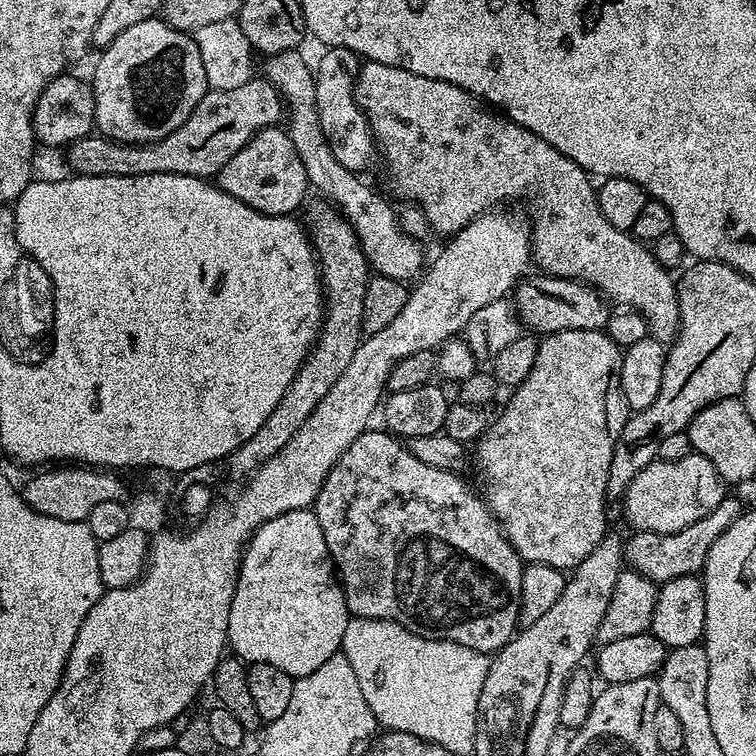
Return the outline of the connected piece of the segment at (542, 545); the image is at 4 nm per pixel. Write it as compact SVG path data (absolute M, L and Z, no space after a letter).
M603 330L547 333L540 340L534 366L515 385L516 393L475 445L484 475L483 503L524 564L575 570L609 531L604 504L608 500L610 458L614 458L614 446L630 415L620 389L621 355L622 349Z

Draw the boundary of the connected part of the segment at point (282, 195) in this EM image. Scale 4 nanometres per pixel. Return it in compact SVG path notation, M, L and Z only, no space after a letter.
M280 126L263 128L252 141L242 146L242 150L238 150L238 154L234 154L234 158L230 158L226 166L222 166L222 170L218 173L218 186L226 194L246 202L246 206L250 206L255 212L267 216L286 216L295 213L295 208L301 207L300 199L310 192L306 166L302 166L302 158L298 158L298 150L294 150L294 144L290 142L287 131Z

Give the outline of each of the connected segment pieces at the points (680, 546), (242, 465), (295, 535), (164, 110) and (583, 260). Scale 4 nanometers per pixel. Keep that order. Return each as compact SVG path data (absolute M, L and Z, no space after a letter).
M726 498L710 514L706 514L698 522L686 526L686 530L678 530L674 534L654 534L653 532L633 531L632 537L624 540L624 561L631 571L642 574L647 580L659 586L670 578L680 578L699 573L706 562L706 554L710 546L727 528L740 517L742 505L732 498Z
M316 198L316 201L308 209L306 208L303 209L303 212L305 212L304 216L302 215L302 220L306 225L308 239L312 241L320 266L324 320L320 324L320 335L316 337L316 343L312 351L304 360L304 365L300 367L298 374L294 374L294 382L290 382L290 386L286 386L286 394L282 394L278 406L274 406L274 414L270 414L270 418L266 418L266 422L262 422L261 428L249 440L242 442L242 446L238 446L238 450L234 450L226 457L229 474L236 480L241 479L240 481L251 476L267 460L274 458L274 454L278 454L284 449L286 442L290 442L290 438L294 438L294 434L300 432L301 426L306 422L306 418L310 418L310 414L314 412L318 402L322 402L322 398L326 398L326 394L330 394L330 386L334 386L334 382L338 382L339 376L345 372L346 366L350 366L350 358L354 358L354 350L358 350L362 339L362 329L360 327L362 322L362 298L365 297L366 286L370 279L369 262L364 256L362 246L358 242L352 227L327 200Z
M303 508L283 512L252 533L242 553L240 577L236 579L228 623L227 647L240 660L278 666L278 670L286 670L293 678L305 676L310 670L318 670L326 658L341 651L349 619L344 590L338 583L332 555L328 552L326 538L322 538L322 526L318 526L315 511Z
M163 18L122 30L99 55L96 73L90 76L95 127L99 135L119 144L153 144L166 138L190 118L194 106L210 91L195 39L172 28Z
M367 61L368 67L368 104L366 103L366 115L368 124L372 127L372 139L376 141L379 155L384 155L384 164L388 167L388 176L392 179L392 184L396 187L396 192L400 196L405 196L408 200L413 200L420 207L420 212L424 215L424 220L436 232L441 232L444 238L451 238L456 235L470 222L474 222L480 216L491 213L499 204L504 204L507 200L520 200L525 196L532 200L532 222L530 221L530 256L541 269L541 273L549 276L555 276L562 280L577 280L579 284L586 284L589 288L595 290L609 305L619 306L624 310L639 312L648 323L648 331L661 342L671 342L676 338L676 330L680 327L680 315L678 314L678 294L676 293L677 281L673 273L667 268L663 268L653 256L651 247L639 241L635 236L618 230L606 222L606 214L598 206L596 198L597 185L593 177L585 172L578 162L563 156L550 142L538 138L530 130L526 130L521 124L515 124L507 116L497 115L495 111L481 97L472 95L464 88L458 87L445 80L438 78L426 78L422 74L414 74L408 68L399 68L398 66L386 66L382 62Z

